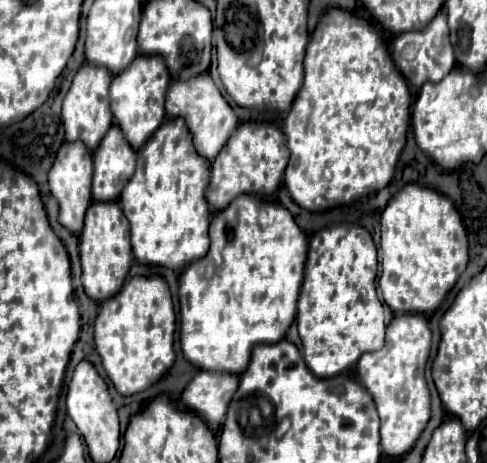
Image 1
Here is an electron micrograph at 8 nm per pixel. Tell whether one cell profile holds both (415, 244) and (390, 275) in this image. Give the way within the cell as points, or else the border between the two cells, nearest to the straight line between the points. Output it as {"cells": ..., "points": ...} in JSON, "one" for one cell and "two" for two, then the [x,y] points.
{"cells":"one","points":[[405,254],[398,249]]}

